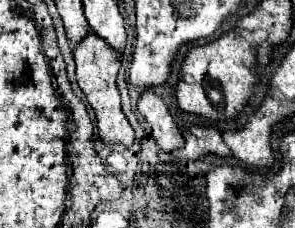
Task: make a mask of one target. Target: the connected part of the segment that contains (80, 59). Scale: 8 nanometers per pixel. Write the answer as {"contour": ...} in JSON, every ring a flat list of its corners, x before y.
{"contour":[[89,32,89,36,83,38,83,42,79,42,75,46,73,58,75,58,75,66,77,66,77,84,85,92,85,96,87,96,87,100,97,116,99,138,105,140,107,144,121,142,125,146,131,146,135,140,135,132,131,128,127,116,121,110,121,96,119,96,117,86,115,86,117,70,121,66,119,52,115,52,115,48,111,48,107,42,103,42,101,36,95,36,93,32]]}

